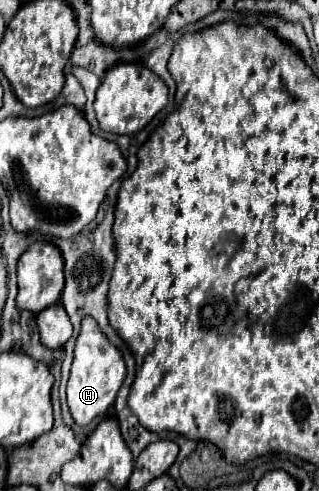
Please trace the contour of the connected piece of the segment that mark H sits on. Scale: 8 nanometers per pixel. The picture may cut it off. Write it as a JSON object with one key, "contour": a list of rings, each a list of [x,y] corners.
{"contour":[[[84,317],[80,335],[76,339],[74,347],[74,361],[70,369],[68,379],[68,407],[78,425],[88,425],[94,417],[100,417],[108,411],[108,407],[114,403],[116,393],[126,377],[126,365],[122,359],[122,353],[104,337],[100,327],[96,325],[96,319]]]}

